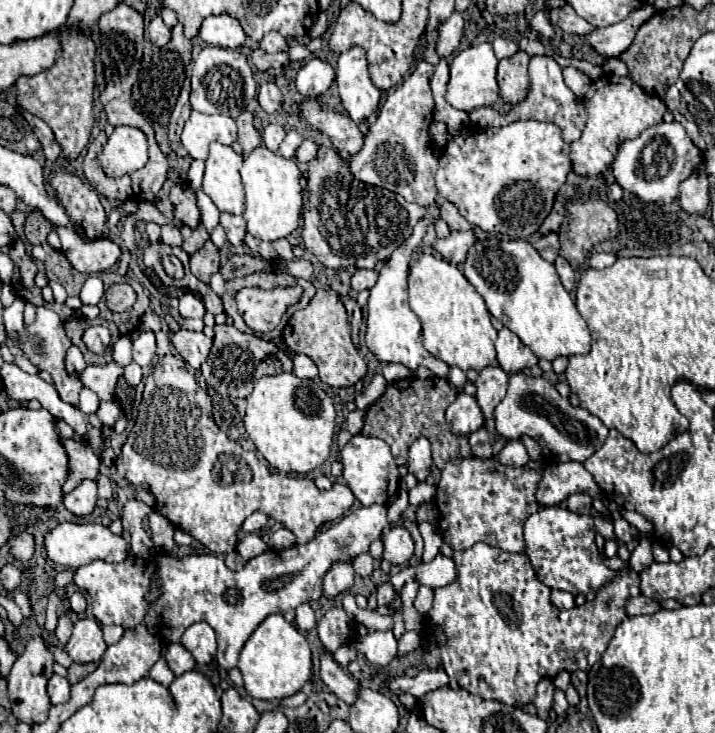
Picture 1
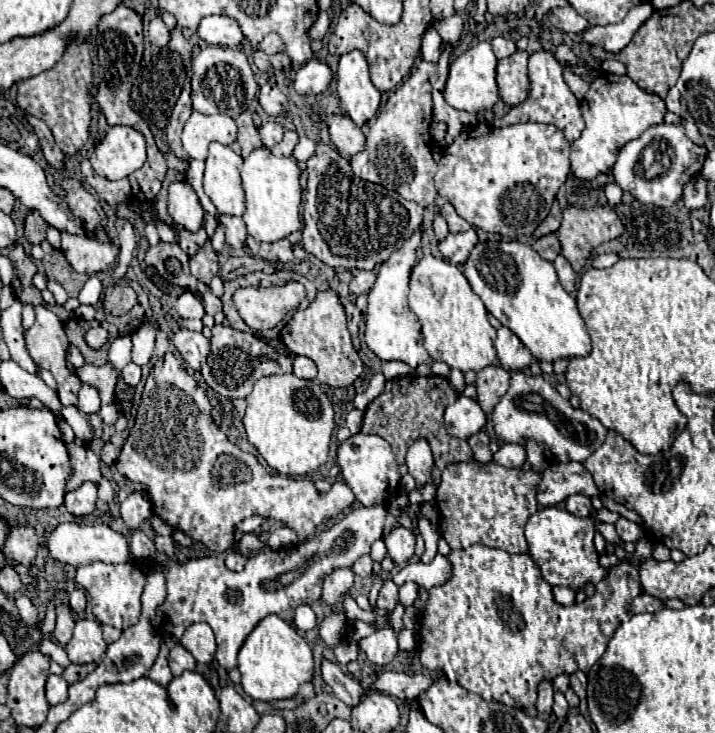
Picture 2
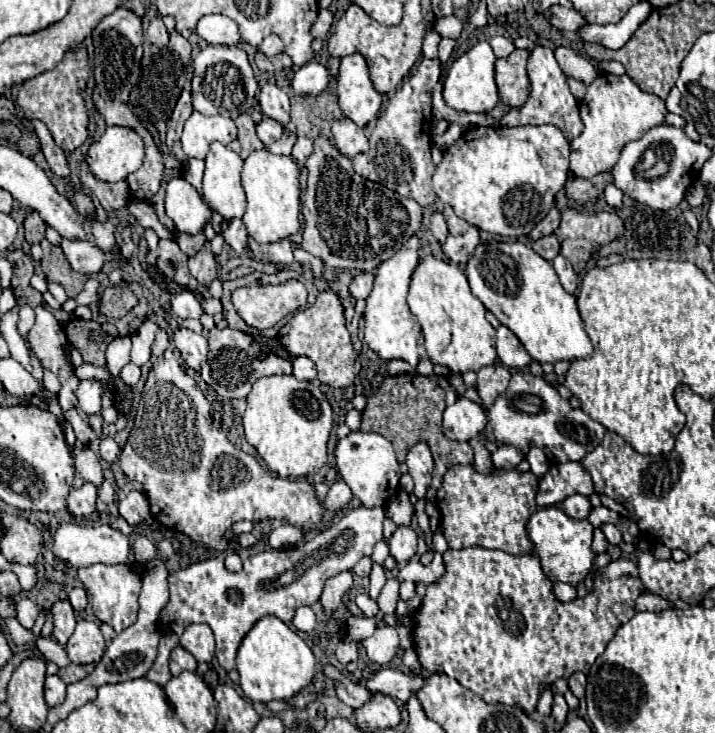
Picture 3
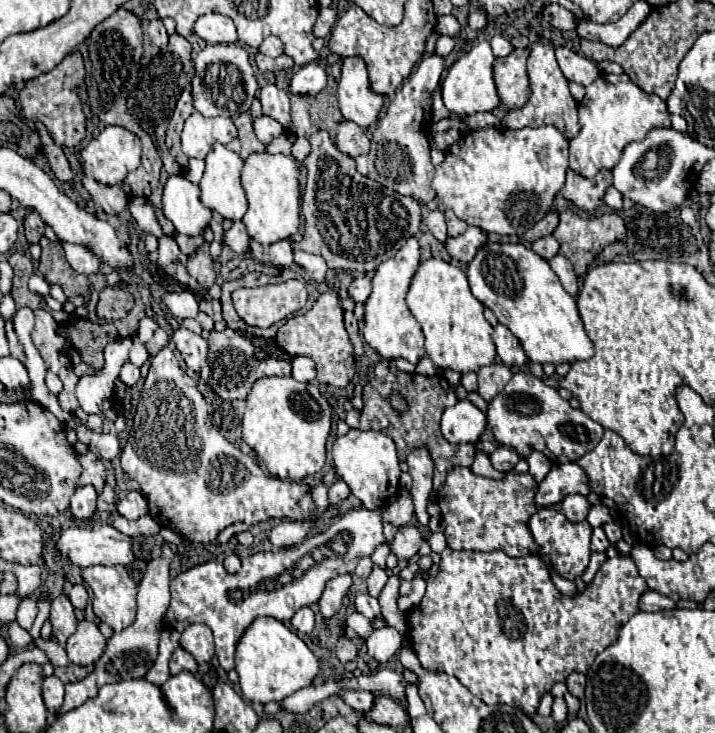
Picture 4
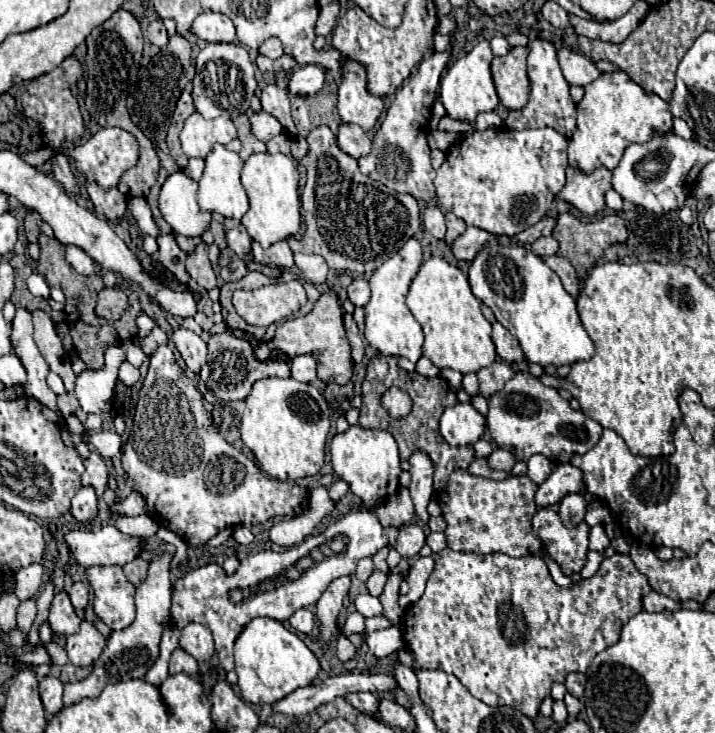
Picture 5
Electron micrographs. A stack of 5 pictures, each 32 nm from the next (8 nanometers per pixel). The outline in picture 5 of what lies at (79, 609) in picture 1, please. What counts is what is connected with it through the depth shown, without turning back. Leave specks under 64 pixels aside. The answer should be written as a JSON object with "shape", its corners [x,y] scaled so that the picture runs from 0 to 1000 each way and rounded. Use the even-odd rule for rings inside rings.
{"shape":[[[103,794],[103,799],[98,802],[95,813],[98,813],[103,829],[120,829],[120,824],[123,824],[123,813],[126,813],[123,797],[120,797],[120,794]]]}

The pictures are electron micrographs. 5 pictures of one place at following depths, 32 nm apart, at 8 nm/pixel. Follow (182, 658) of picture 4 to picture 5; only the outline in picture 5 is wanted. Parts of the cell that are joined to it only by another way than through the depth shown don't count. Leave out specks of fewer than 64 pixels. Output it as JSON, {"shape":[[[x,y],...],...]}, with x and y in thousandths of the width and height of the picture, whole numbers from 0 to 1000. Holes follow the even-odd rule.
{"shape":[[[246,884],[238,898],[238,920],[249,920],[249,917],[257,917],[266,922],[277,920],[277,903],[255,884]]]}

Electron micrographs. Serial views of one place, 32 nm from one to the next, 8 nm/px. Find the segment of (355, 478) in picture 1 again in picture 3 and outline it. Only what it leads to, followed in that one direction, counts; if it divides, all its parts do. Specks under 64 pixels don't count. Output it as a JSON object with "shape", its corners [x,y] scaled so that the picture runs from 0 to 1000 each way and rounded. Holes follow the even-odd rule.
{"shape":[[[490,589],[484,598],[476,598],[467,611],[470,641],[476,652],[490,663],[492,674],[512,690],[540,690],[545,682],[545,668],[557,666],[559,658],[559,638],[551,619],[551,608],[543,598],[526,589]]]}

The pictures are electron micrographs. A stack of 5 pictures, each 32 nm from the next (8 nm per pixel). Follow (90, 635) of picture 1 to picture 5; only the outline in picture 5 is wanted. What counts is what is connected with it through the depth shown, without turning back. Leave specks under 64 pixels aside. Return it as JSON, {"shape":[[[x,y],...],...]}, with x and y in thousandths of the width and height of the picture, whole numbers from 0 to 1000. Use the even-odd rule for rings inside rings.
{"shape":[[[120,846],[115,849],[115,854],[106,865],[95,868],[92,876],[95,876],[92,889],[95,889],[95,898],[103,909],[131,906],[148,881],[148,870]]]}

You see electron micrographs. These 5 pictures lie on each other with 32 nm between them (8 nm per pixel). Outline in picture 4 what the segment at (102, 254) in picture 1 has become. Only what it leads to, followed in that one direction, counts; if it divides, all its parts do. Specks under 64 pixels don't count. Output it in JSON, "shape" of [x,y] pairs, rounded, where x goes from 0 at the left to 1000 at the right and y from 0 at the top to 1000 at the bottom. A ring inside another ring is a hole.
{"shape":[[[90,333],[90,341],[92,341],[92,355],[95,360],[109,371],[109,374],[134,374],[137,366],[140,366],[140,355],[117,336],[109,336],[109,333]]]}

